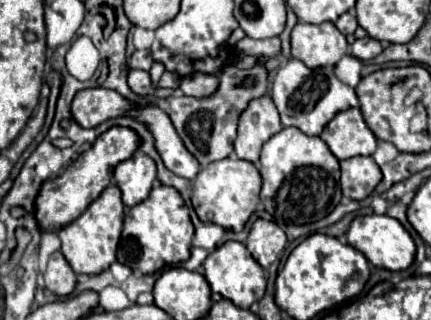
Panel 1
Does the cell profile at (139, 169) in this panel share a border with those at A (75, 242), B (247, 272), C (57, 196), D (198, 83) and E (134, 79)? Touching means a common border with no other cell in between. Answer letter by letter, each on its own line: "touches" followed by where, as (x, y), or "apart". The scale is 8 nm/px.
A: touches (121, 194)
B: apart
C: touches (119, 163)
D: apart
E: apart

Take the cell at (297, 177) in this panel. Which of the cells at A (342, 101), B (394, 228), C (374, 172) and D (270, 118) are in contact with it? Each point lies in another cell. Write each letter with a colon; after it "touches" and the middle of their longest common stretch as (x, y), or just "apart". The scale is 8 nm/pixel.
A: touches (301, 131)
B: apart
C: touches (340, 179)
D: touches (267, 140)

